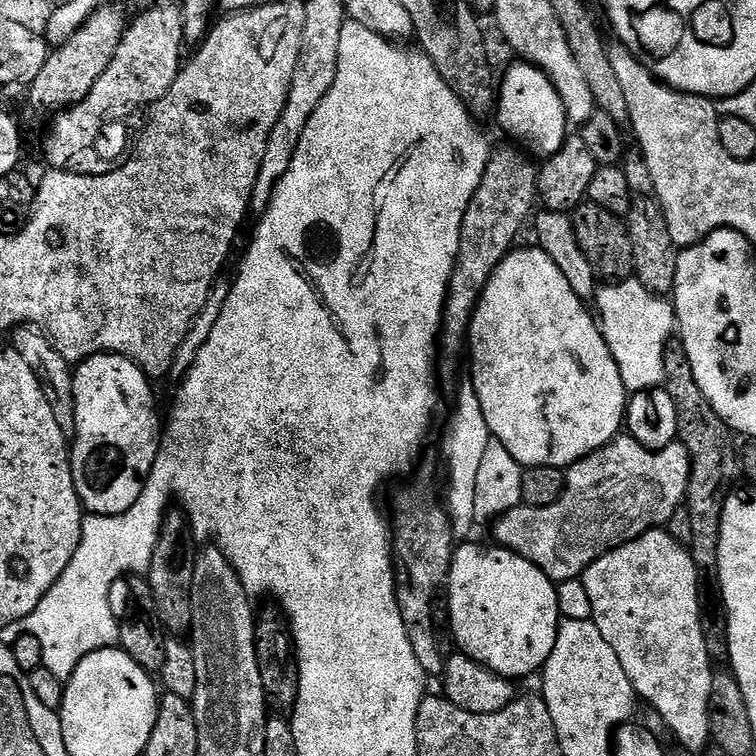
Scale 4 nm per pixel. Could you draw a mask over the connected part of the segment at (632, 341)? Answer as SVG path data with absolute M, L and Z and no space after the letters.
M636 278L622 281L620 288L603 288L594 296L598 304L596 312L600 315L599 335L603 347L620 371L621 385L632 394L659 389L665 383L664 342L674 332L674 309L671 303L645 290Z

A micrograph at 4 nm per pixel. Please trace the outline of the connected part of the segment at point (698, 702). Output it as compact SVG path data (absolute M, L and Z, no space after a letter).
M667 531L644 532L633 535L622 544L616 545L605 554L599 556L590 567L584 569L583 581L586 588L586 595L590 597L590 610L592 611L591 623L601 640L605 640L614 650L626 678L630 678L632 689L636 691L637 697L644 700L664 719L664 724L685 744L688 748L700 748L710 740L708 710L708 691L712 688L712 668L708 665L708 644L704 641L704 628L700 625L700 592L696 589L696 564L679 548L677 541L669 536Z

